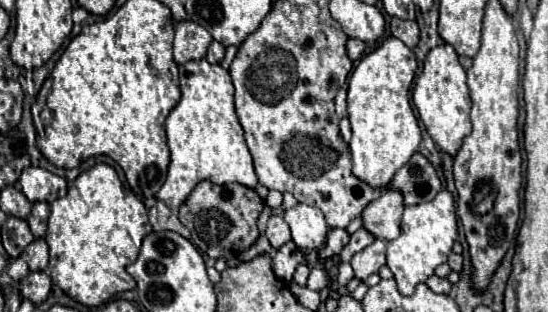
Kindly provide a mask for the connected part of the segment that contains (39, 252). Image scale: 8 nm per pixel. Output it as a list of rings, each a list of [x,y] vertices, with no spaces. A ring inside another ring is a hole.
[[[44,239],[32,241],[24,251],[22,259],[28,263],[30,271],[44,271],[48,267],[48,245]]]

